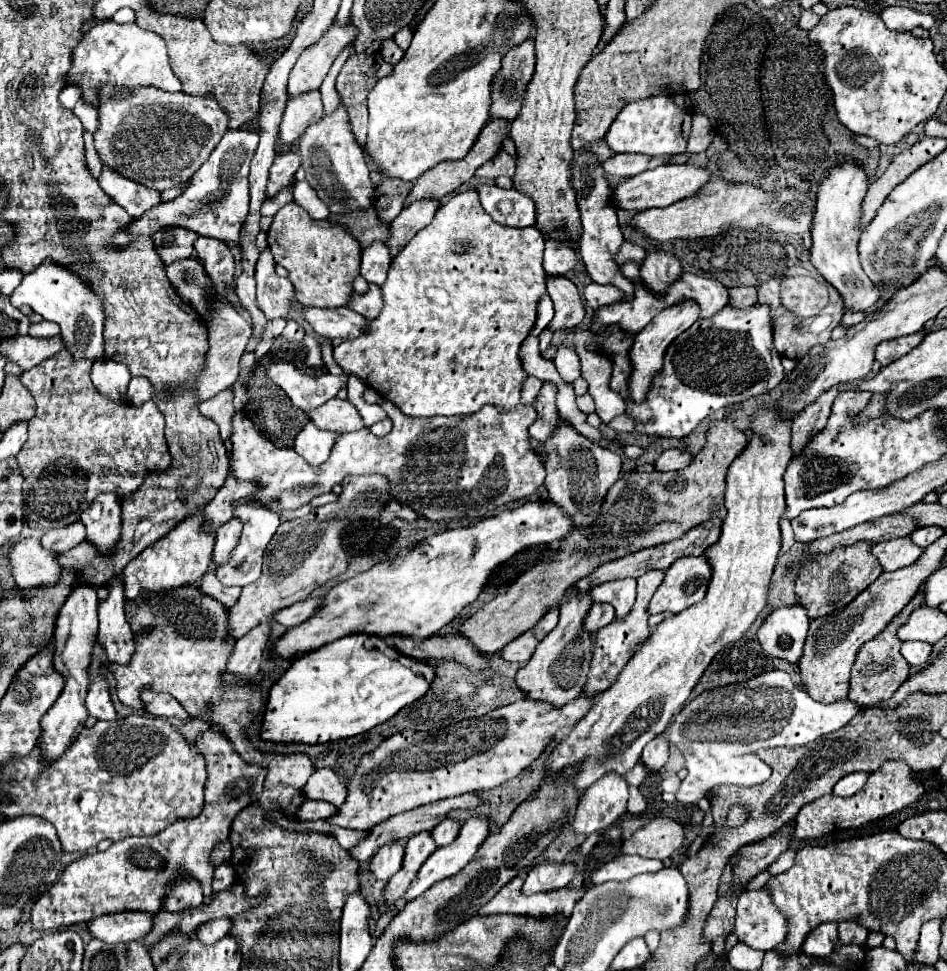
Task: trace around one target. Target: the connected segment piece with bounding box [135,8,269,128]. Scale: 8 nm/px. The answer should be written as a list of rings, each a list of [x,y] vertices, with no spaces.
[[[143,8],[137,12],[135,24],[151,30],[167,40],[169,58],[173,72],[179,76],[183,84],[183,92],[187,94],[203,94],[213,92],[223,110],[229,114],[231,128],[241,128],[245,122],[253,120],[259,112],[259,92],[263,88],[265,76],[269,72],[269,60],[259,58],[247,46],[223,46],[213,42],[209,30],[201,20],[189,20],[181,16],[159,14],[151,8]]]

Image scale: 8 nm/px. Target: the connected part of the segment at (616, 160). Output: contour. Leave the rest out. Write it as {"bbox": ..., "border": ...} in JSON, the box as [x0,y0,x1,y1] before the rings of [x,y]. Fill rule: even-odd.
{"bbox":[603,154,669,178],"border":[[[617,154],[611,160],[603,162],[603,168],[607,174],[629,178],[635,174],[641,174],[645,170],[657,168],[661,164],[667,164],[669,158],[647,158],[647,154]]]}

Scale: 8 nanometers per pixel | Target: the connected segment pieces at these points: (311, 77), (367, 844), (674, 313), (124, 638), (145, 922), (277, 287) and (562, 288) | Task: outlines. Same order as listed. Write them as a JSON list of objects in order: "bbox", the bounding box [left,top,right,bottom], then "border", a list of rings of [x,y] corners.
[{"bbox":[287,18,357,96],"border":[[[349,18],[347,24],[337,24],[335,20],[327,28],[327,34],[323,34],[319,42],[311,44],[311,48],[303,50],[303,54],[299,56],[297,64],[289,74],[289,84],[287,84],[289,96],[297,96],[305,90],[319,88],[335,58],[343,52],[343,48],[353,44],[355,36],[357,30],[353,18]]]},{"bbox":[349,794,481,862],"border":[[[461,794],[461,796],[455,796],[455,798],[447,798],[447,800],[439,800],[439,802],[421,806],[421,808],[417,808],[417,810],[409,810],[409,812],[391,816],[389,820],[385,820],[385,822],[373,826],[373,830],[371,830],[363,840],[359,840],[359,844],[353,846],[353,848],[349,850],[349,854],[351,854],[351,858],[355,858],[357,862],[367,862],[367,860],[375,854],[375,850],[379,850],[379,848],[381,848],[385,842],[389,842],[391,838],[397,838],[397,836],[399,836],[399,838],[409,838],[411,834],[417,834],[417,832],[423,832],[423,830],[433,830],[433,826],[435,826],[439,820],[443,820],[451,810],[471,810],[471,808],[475,808],[475,806],[479,806],[479,804],[481,804],[479,794],[467,794],[467,796]]]},{"bbox":[629,302,699,402],"border":[[[679,302],[679,306],[661,310],[661,312],[653,318],[653,322],[649,322],[649,324],[635,336],[635,344],[633,344],[631,352],[629,352],[631,362],[633,362],[633,372],[631,372],[631,378],[629,378],[629,388],[631,388],[631,398],[633,398],[635,402],[641,402],[641,400],[645,398],[653,374],[659,372],[661,366],[663,366],[663,354],[665,354],[667,346],[669,346],[683,330],[687,330],[697,318],[699,318],[699,306],[695,306],[695,302]]]},{"bbox":[97,576,133,664],"border":[[[115,576],[105,586],[111,586],[107,600],[99,602],[99,632],[97,642],[105,648],[107,658],[115,664],[127,664],[133,654],[133,632],[123,612],[123,582]]]},{"bbox":[89,910,155,942],"border":[[[125,910],[119,914],[105,914],[89,922],[89,932],[107,942],[131,942],[131,940],[141,940],[153,930],[153,920],[155,914],[135,914],[135,910]]]},{"bbox":[255,248,299,318],"border":[[[267,248],[259,255],[255,280],[257,304],[267,318],[277,318],[277,316],[287,318],[289,312],[299,304],[295,300],[295,286],[291,284],[289,278],[277,276],[275,260],[271,258],[271,250]]]},{"bbox":[547,276,585,330],"border":[[[565,276],[547,278],[547,294],[555,304],[555,316],[549,324],[551,330],[571,330],[585,318],[585,308],[579,296],[579,288]]]}]

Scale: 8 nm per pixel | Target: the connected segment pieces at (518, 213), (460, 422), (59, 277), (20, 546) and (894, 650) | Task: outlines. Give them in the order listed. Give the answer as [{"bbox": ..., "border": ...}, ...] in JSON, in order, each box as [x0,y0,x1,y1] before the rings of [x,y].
[{"bbox":[477,184,535,228],"border":[[[481,184],[477,192],[485,212],[495,222],[511,228],[535,226],[535,202],[525,194],[519,194],[515,188],[503,190],[495,184]]]},{"bbox":[231,400,545,520],"border":[[[379,400],[387,416],[393,421],[393,428],[387,436],[377,438],[371,434],[369,428],[363,428],[359,432],[341,434],[335,442],[331,456],[321,466],[313,468],[303,458],[295,454],[291,448],[277,448],[273,446],[267,436],[261,436],[261,432],[255,428],[255,424],[245,418],[245,414],[237,412],[231,420],[233,434],[231,434],[231,470],[237,478],[257,482],[263,486],[261,492],[253,494],[253,498],[261,500],[263,504],[271,506],[273,512],[279,510],[295,510],[303,504],[307,504],[311,498],[329,492],[335,484],[341,484],[345,476],[349,474],[383,474],[391,482],[391,494],[399,498],[405,506],[411,506],[421,516],[429,520],[443,520],[443,518],[483,518],[485,514],[493,512],[495,508],[531,496],[545,480],[545,468],[543,462],[539,462],[539,456],[529,444],[529,426],[537,418],[537,410],[531,404],[515,406],[515,410],[509,410],[503,414],[503,410],[495,410],[495,406],[483,406],[483,410],[471,414],[471,418],[411,418],[403,414],[397,406],[393,406],[387,400]]]},{"bbox":[11,262,103,360],"border":[[[41,262],[33,272],[23,276],[23,282],[15,288],[11,294],[11,304],[19,308],[19,300],[25,300],[23,304],[29,304],[33,312],[41,314],[45,320],[53,320],[61,326],[61,336],[67,344],[67,350],[73,352],[73,358],[91,358],[99,360],[103,358],[103,296],[95,292],[83,278],[79,278],[75,272],[67,270],[65,266],[51,262]]]},{"bbox":[9,538,59,590],"border":[[[37,538],[17,542],[9,554],[15,582],[21,590],[55,586],[59,582],[57,554],[45,550]]]},{"bbox":[849,594,923,708],"border":[[[917,594],[889,624],[887,628],[877,634],[873,640],[869,640],[865,646],[861,646],[857,660],[853,664],[851,670],[851,690],[849,690],[849,700],[855,702],[859,708],[875,708],[879,702],[885,702],[885,698],[891,698],[891,694],[895,694],[895,690],[909,678],[909,664],[907,660],[901,656],[899,648],[901,648],[901,640],[897,638],[895,630],[907,620],[907,616],[911,614],[911,610],[923,606],[923,598],[921,594]]]}]

